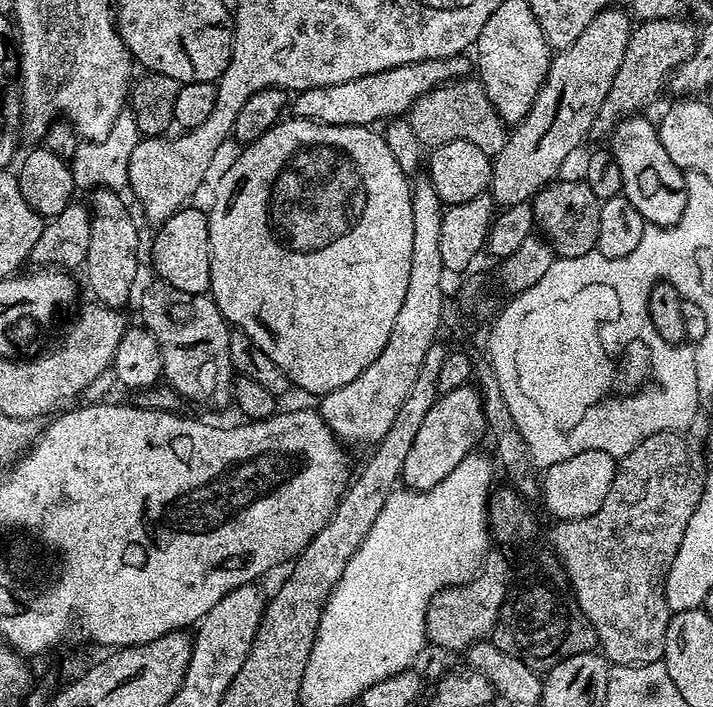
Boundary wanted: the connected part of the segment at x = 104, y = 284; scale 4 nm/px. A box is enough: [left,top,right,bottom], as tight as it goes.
[82,188,140,309]

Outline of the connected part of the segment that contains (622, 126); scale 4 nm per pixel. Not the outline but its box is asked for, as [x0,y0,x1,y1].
[610,114,686,228]

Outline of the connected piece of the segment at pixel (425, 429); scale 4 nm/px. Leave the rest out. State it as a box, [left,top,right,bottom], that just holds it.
[402,383,488,492]

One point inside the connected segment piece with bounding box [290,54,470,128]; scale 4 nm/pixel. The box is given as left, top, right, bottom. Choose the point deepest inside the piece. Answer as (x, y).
(362, 102)

